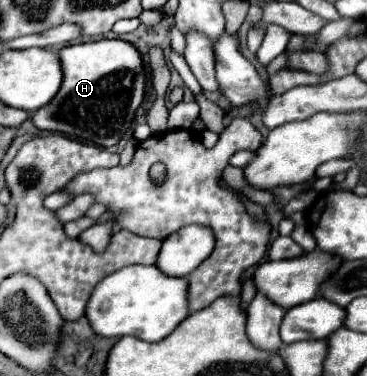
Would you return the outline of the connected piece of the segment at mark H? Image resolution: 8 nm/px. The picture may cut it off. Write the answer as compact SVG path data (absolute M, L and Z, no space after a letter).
M121 39L69 45L59 51L63 83L51 103L31 115L39 131L65 133L85 143L113 147L131 127L137 107L145 95L145 73L137 49Z

